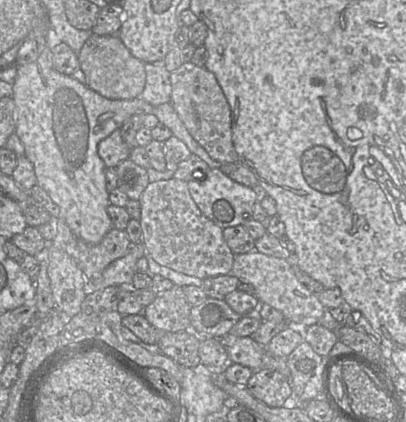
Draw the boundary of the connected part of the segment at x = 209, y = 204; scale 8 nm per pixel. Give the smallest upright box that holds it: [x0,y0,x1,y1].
[187,168,257,229]

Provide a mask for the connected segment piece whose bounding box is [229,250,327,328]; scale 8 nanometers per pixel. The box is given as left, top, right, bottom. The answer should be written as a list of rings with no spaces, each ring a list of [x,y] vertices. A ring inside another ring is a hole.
[[[257,250],[235,254],[231,272],[240,282],[247,283],[254,289],[254,296],[261,303],[266,303],[279,310],[284,319],[298,328],[319,323],[327,313],[327,309],[319,301],[318,296],[306,288],[292,270],[292,260],[266,255]]]

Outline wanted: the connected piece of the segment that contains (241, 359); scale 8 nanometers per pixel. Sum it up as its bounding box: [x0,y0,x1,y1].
[220,333,266,370]

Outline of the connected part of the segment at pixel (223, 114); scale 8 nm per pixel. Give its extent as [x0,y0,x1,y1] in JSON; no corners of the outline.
[170,62,238,163]

